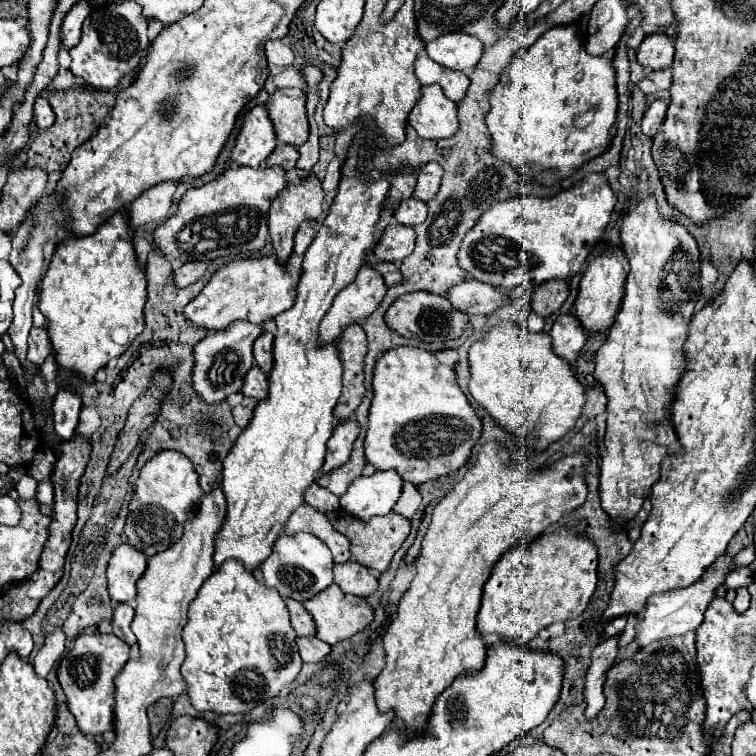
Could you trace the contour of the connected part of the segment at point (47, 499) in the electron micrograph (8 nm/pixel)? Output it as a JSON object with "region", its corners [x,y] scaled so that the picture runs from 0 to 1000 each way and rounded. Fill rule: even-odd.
{"region":[[[53,638],[53,640],[50,640],[48,664],[50,664],[50,669],[66,669],[66,667],[71,664],[71,653],[69,653],[69,638]]]}

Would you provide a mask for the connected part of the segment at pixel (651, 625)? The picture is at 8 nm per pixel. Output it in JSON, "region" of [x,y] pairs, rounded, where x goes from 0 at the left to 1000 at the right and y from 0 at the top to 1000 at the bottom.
{"region":[[[958,733],[955,738],[950,738],[950,743],[944,743],[944,749],[939,749],[939,754],[921,772],[915,772],[910,778],[902,778],[902,780],[886,780],[886,783],[860,788],[849,817],[841,823],[841,836],[844,836],[841,847],[844,847],[844,852],[854,854],[854,852],[868,849],[873,844],[902,841],[907,836],[921,836],[923,828],[931,820],[931,810],[934,810],[937,799],[942,796],[947,780],[958,772],[960,762],[974,751],[976,749],[971,746],[971,738],[966,733]]]}

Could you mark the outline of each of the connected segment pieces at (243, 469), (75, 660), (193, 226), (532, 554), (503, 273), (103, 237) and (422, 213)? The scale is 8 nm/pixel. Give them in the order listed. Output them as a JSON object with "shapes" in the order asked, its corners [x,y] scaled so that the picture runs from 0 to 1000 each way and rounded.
{"shapes":[[[[471,185],[468,193],[463,196],[463,209],[452,222],[452,238],[447,246],[447,257],[439,267],[437,283],[426,291],[426,299],[402,339],[402,360],[394,376],[389,405],[362,421],[365,447],[362,447],[362,487],[357,492],[357,521],[349,532],[341,534],[333,558],[320,569],[320,574],[315,577],[315,582],[310,585],[307,595],[296,608],[294,648],[299,653],[302,672],[299,672],[299,690],[294,693],[294,701],[288,701],[288,712],[286,712],[283,751],[291,751],[296,741],[310,738],[317,741],[328,757],[336,757],[336,751],[341,751],[354,738],[360,720],[373,706],[373,696],[384,685],[386,675],[402,667],[402,648],[418,635],[418,624],[429,614],[431,585],[442,569],[439,542],[452,519],[452,479],[447,474],[444,452],[418,460],[421,429],[429,421],[429,415],[437,410],[442,392],[471,368],[484,331],[495,323],[495,307],[503,291],[505,267],[511,265],[516,249],[511,233],[487,241],[476,238],[476,228],[471,225],[474,190],[476,185]]],[[[153,799],[151,817],[148,817],[148,836],[151,839],[108,839],[98,849],[98,860],[93,860],[77,884],[77,899],[87,918],[90,939],[98,944],[103,963],[114,974],[138,971],[151,963],[151,897],[164,884],[172,870],[172,857],[180,852],[180,841],[172,833],[177,817],[175,799]]],[[[325,220],[304,222],[291,235],[246,251],[235,278],[201,307],[204,333],[238,347],[278,347],[294,339],[310,341],[344,331],[354,317],[354,275],[360,262],[376,249],[378,233],[368,220],[347,220],[341,225]]],[[[735,696],[720,704],[714,712],[704,714],[696,722],[675,725],[653,749],[651,762],[640,772],[638,802],[630,815],[630,833],[635,841],[659,839],[661,844],[685,844],[685,847],[704,847],[717,831],[733,823],[749,823],[767,815],[788,778],[788,725],[780,714],[762,709],[749,696]]],[[[778,230],[754,251],[746,251],[730,262],[696,259],[696,262],[659,267],[656,272],[651,272],[638,283],[632,296],[611,317],[611,328],[606,333],[608,352],[624,368],[632,368],[635,373],[646,373],[667,384],[677,384],[688,376],[712,378],[722,370],[735,370],[735,368],[754,370],[757,365],[770,360],[770,349],[775,347],[778,336],[796,320],[796,310],[804,299],[812,272],[815,272],[815,259],[799,230]]],[[[164,280],[151,283],[119,312],[90,312],[85,323],[71,331],[66,352],[56,368],[56,386],[50,394],[50,407],[61,418],[61,439],[71,463],[69,471],[74,481],[85,489],[101,492],[108,503],[122,505],[127,492],[138,487],[148,474],[156,474],[190,437],[190,399],[193,362],[183,349],[175,317],[169,315],[169,294]]],[[[540,262],[534,265],[526,278],[521,280],[521,288],[529,294],[529,296],[540,296],[540,299],[553,299],[563,291],[563,280],[566,280],[566,272],[558,267],[558,265],[550,265],[550,262]]]]}

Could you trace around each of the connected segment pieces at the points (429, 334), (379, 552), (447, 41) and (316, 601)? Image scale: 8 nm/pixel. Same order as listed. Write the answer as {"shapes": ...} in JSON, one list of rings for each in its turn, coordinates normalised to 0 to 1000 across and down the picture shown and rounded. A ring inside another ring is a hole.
{"shapes":[[[[545,386],[545,389],[529,392],[511,413],[511,429],[521,439],[526,439],[534,447],[556,447],[561,452],[571,452],[574,447],[585,450],[593,442],[595,442],[595,450],[611,444],[619,423],[622,418],[608,410],[601,410],[590,392],[571,389],[571,386]]],[[[439,675],[431,680],[437,693],[442,696],[442,701],[447,701],[450,706],[455,706],[463,714],[463,733],[466,741],[476,743],[484,751],[508,757],[519,741],[519,735],[524,733],[524,728],[532,722],[532,717],[537,714],[537,709],[542,706],[542,688],[526,683],[526,680],[511,680],[511,683],[500,683],[500,685],[489,685],[487,690],[479,690],[468,683],[463,683],[455,675]]],[[[598,42],[563,58],[566,74],[595,93],[624,93],[638,74],[638,56],[622,45]]],[[[444,772],[399,796],[399,802],[418,823],[418,841],[437,854],[468,841],[492,823],[492,804],[484,794],[455,786]]]]}

